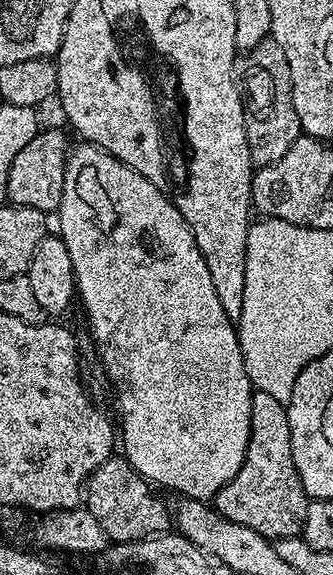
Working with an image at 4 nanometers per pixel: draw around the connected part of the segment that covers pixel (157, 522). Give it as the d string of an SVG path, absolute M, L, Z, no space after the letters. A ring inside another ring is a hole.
M110 457L99 469L95 469L89 475L83 492L83 507L103 525L103 533L107 533L110 543L126 543L127 541L139 541L143 537L160 535L168 532L171 527L171 507L164 503L158 492L154 490L148 479L145 479L129 464L124 457Z

